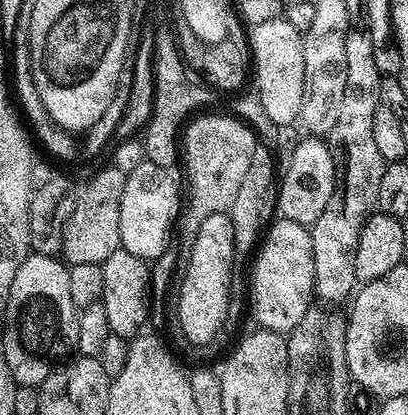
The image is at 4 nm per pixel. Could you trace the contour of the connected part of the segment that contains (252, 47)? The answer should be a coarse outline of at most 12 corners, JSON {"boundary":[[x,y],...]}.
{"boundary":[[279,16],[249,27],[252,82],[274,126],[304,104],[302,34]]}

